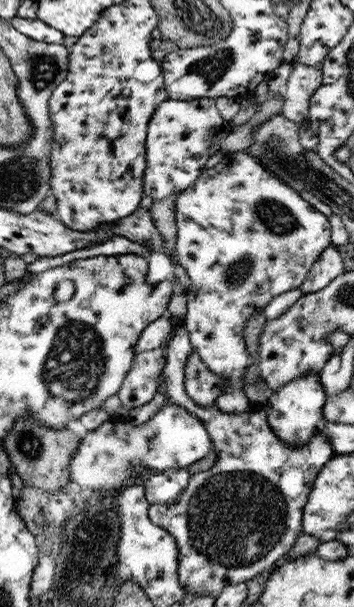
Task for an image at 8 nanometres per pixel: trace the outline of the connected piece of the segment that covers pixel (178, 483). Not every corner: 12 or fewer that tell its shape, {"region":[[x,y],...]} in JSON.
{"region":[[188,470],[150,473],[142,480],[149,504],[174,504]]}

